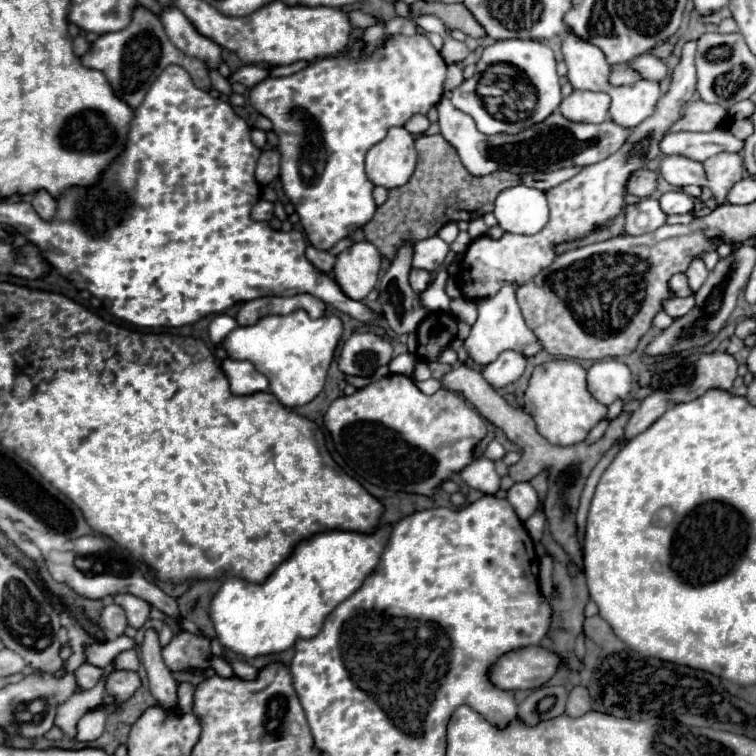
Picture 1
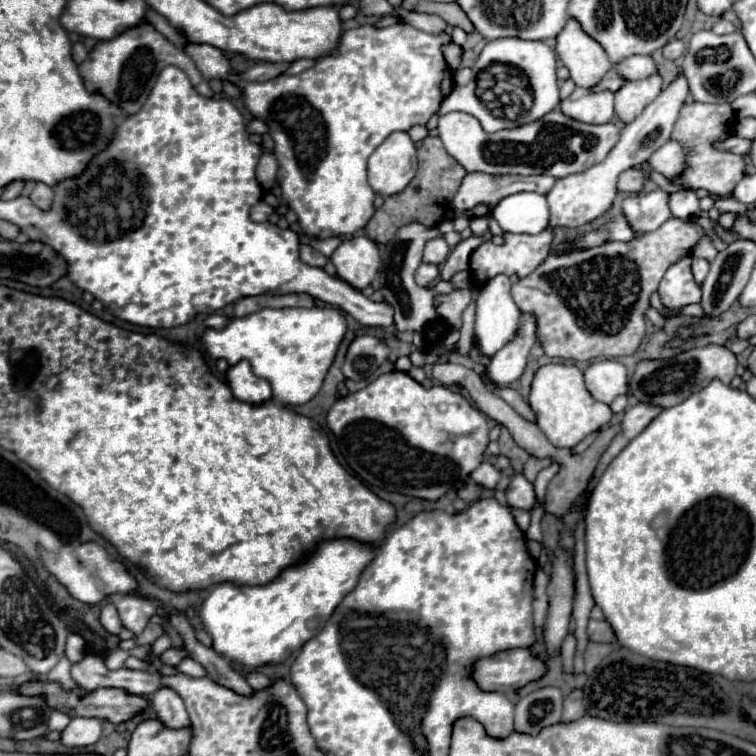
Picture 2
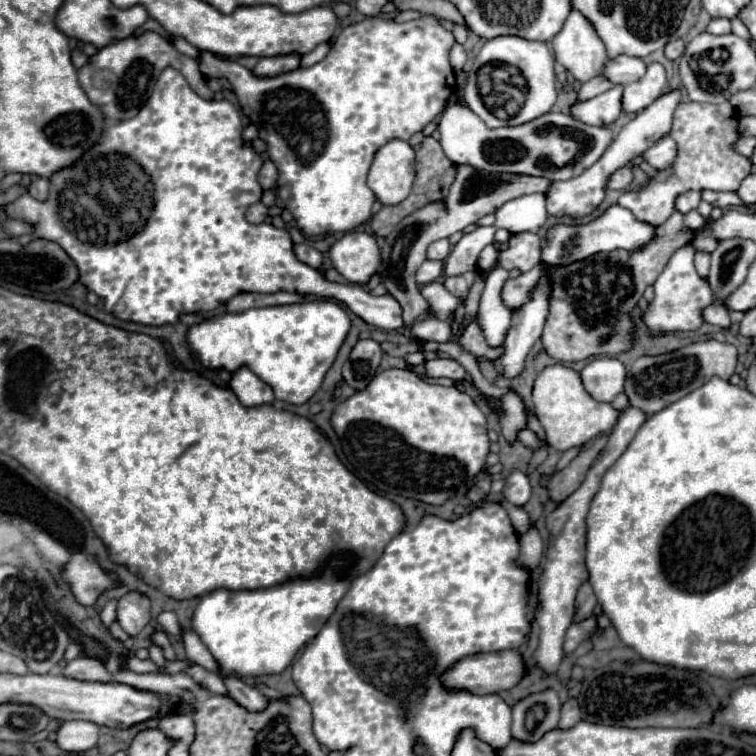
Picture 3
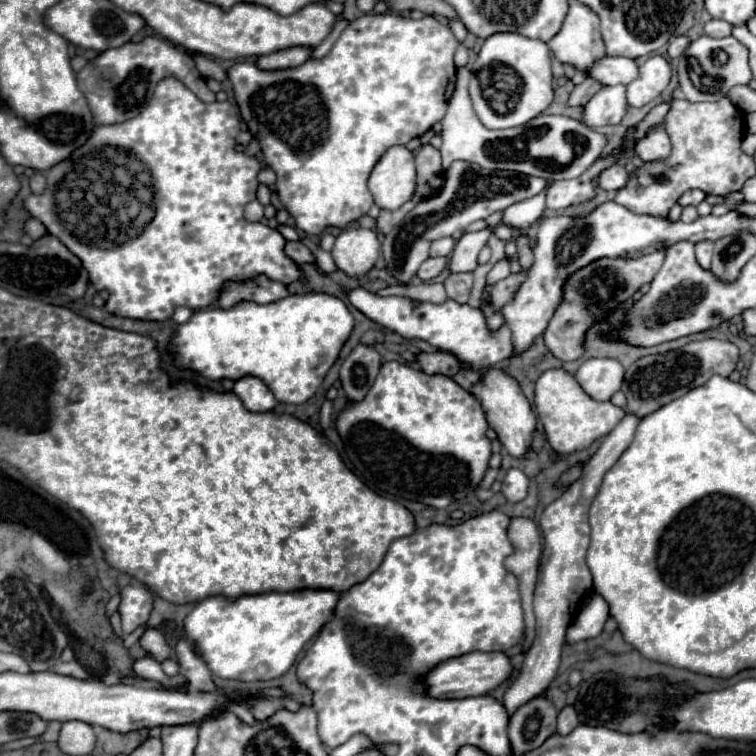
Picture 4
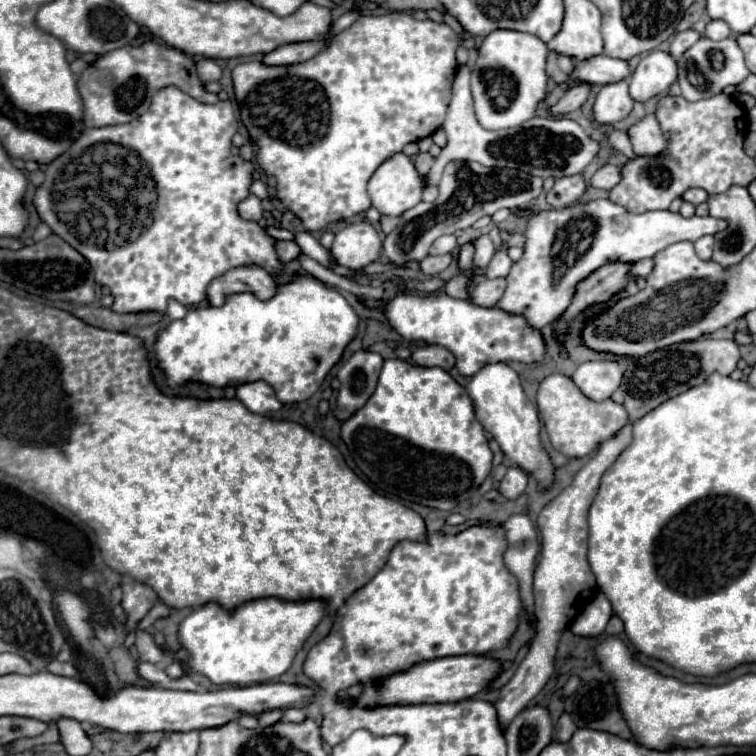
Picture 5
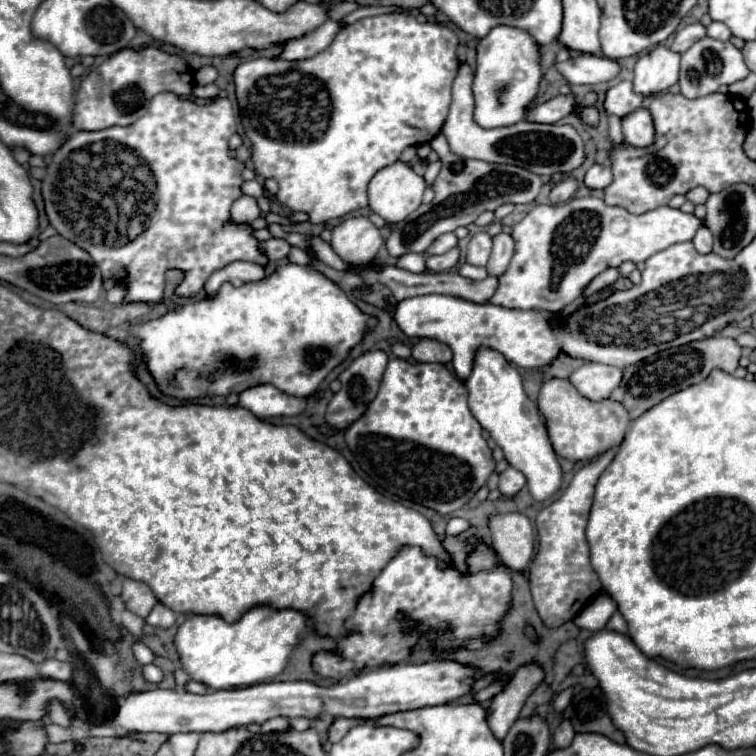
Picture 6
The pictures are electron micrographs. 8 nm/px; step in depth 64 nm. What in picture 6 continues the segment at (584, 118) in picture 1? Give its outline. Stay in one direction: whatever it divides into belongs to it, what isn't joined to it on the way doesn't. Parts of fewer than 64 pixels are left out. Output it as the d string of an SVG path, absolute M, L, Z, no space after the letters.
M624 80L624 82L620 82L620 84L616 84L614 88L608 90L604 108L606 108L608 114L616 114L616 116L622 118L622 116L626 116L628 112L640 108L646 98L650 98L650 96L636 94L634 88L632 88L632 82Z

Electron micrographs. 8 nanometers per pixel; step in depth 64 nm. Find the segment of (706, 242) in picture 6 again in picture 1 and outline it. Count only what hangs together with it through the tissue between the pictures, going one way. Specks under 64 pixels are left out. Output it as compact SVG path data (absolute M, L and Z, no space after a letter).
M696 258L696 260L692 260L690 268L686 270L686 276L688 276L688 280L690 280L690 288L696 292L696 290L704 284L704 280L706 280L706 276L708 276L708 270L706 270L704 262L702 262L700 258Z

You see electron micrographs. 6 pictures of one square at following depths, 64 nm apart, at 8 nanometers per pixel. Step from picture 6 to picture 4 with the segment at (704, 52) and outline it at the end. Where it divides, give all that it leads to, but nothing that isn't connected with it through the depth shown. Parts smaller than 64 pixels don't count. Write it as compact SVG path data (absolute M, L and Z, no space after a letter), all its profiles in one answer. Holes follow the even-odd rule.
M700 36L694 40L686 52L678 60L678 80L688 102L704 102L704 100L720 100L726 92L736 84L748 84L752 80L752 70L748 66L748 50L734 38L710 38ZM696 64L700 70L696 70Z

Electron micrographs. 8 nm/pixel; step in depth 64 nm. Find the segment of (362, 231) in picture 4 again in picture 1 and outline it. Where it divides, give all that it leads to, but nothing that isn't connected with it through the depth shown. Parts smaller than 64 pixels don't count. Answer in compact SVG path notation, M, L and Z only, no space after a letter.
M366 240L354 242L350 248L336 254L334 274L344 292L348 292L348 296L364 300L378 280L380 262L382 258L374 244Z

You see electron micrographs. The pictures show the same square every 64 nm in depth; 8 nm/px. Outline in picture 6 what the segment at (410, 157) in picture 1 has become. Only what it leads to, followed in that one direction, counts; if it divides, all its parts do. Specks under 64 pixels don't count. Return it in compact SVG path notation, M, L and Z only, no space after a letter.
M398 160L396 164L376 172L370 180L370 210L382 216L386 224L398 224L422 204L424 190L424 178Z

